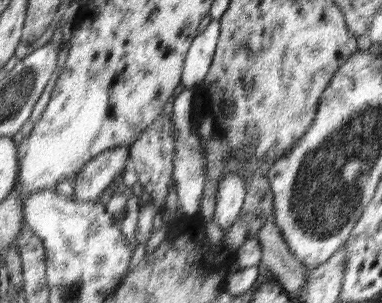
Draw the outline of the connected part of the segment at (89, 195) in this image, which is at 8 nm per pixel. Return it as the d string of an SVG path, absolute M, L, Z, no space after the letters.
M130 145L110 148L91 158L73 177L74 194L71 197L78 201L99 199L103 190L125 171L129 158Z

